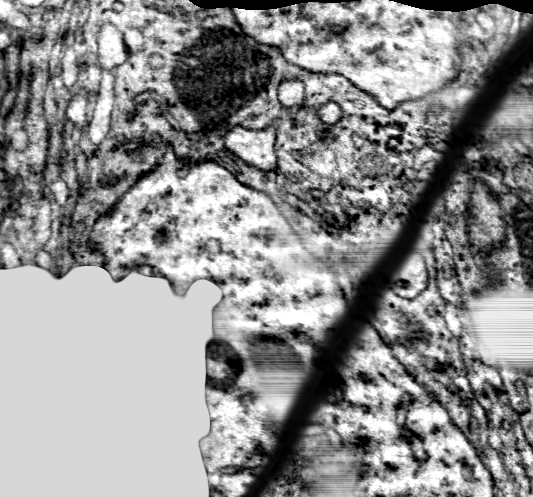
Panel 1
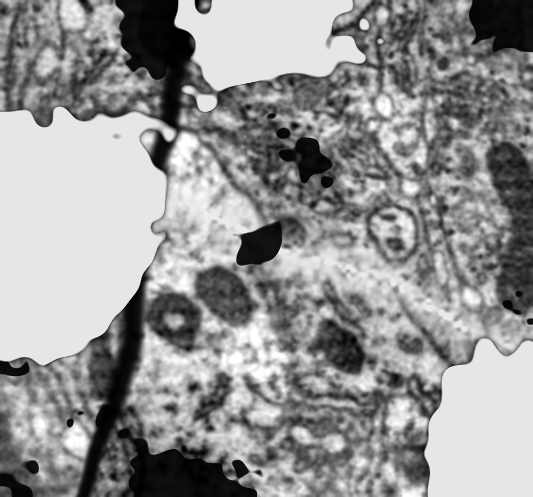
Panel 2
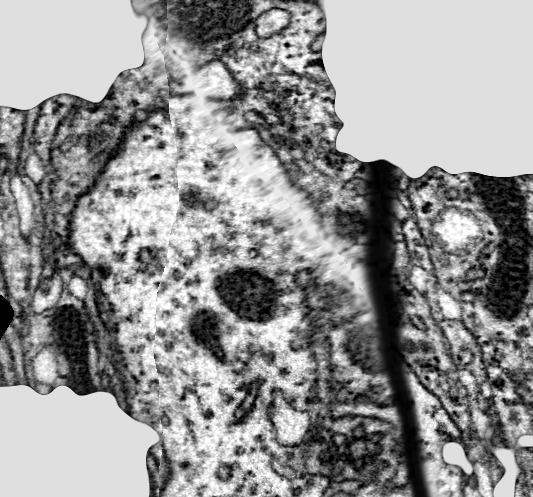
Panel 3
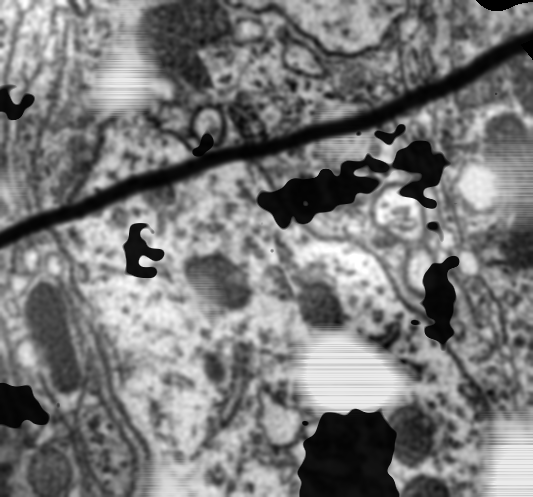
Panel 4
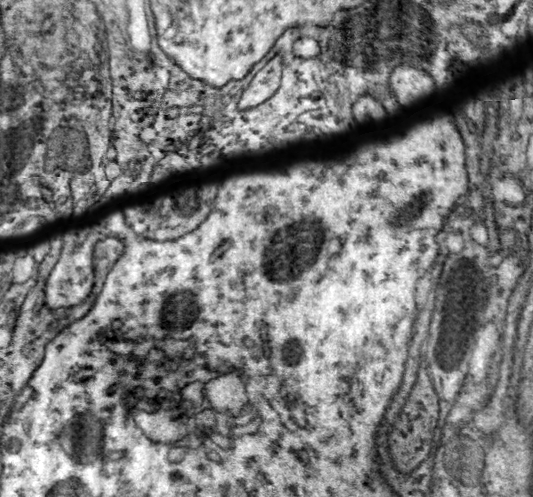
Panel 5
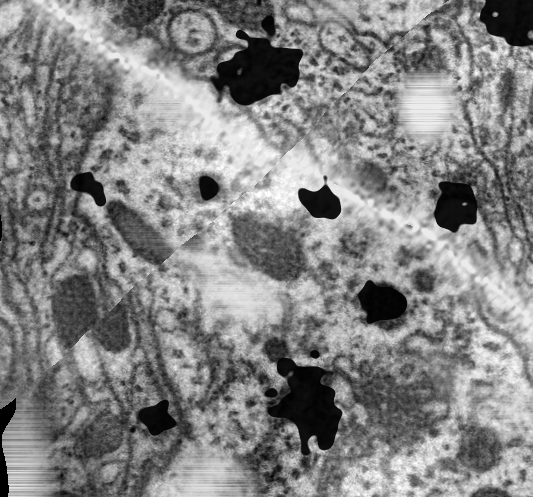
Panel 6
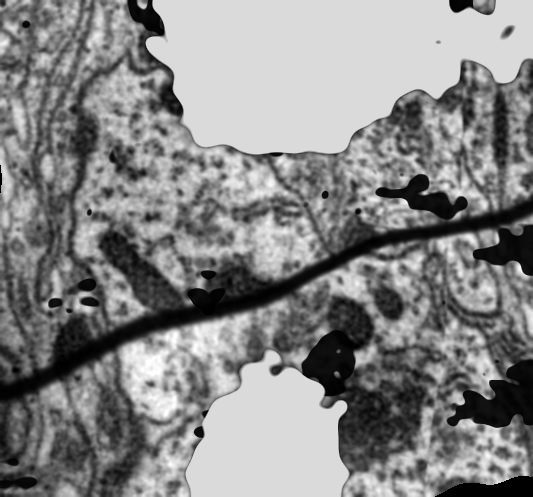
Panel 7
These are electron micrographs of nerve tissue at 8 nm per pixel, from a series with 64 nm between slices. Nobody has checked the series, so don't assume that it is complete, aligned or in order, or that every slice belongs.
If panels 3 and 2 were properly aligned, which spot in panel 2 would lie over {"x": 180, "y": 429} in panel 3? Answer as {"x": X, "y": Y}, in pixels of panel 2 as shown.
{"x": 146, "y": 422}

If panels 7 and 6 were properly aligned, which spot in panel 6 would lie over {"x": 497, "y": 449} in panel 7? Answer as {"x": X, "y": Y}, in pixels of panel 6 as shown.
{"x": 527, "y": 458}

